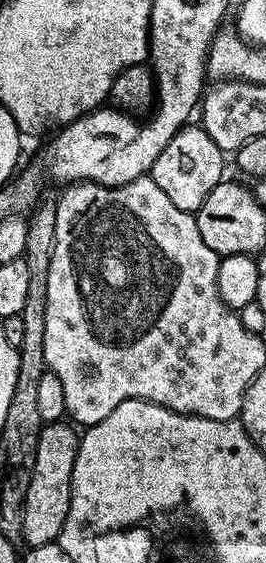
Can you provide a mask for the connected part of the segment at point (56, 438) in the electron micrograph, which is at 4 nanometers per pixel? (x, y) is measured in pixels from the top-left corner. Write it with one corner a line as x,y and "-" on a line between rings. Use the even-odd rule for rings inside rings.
63,420
45,424
38,439
38,455
34,455
33,474
25,499
23,544
28,547
53,544
59,538
70,511
74,459
78,455
81,434
71,424
64,424

